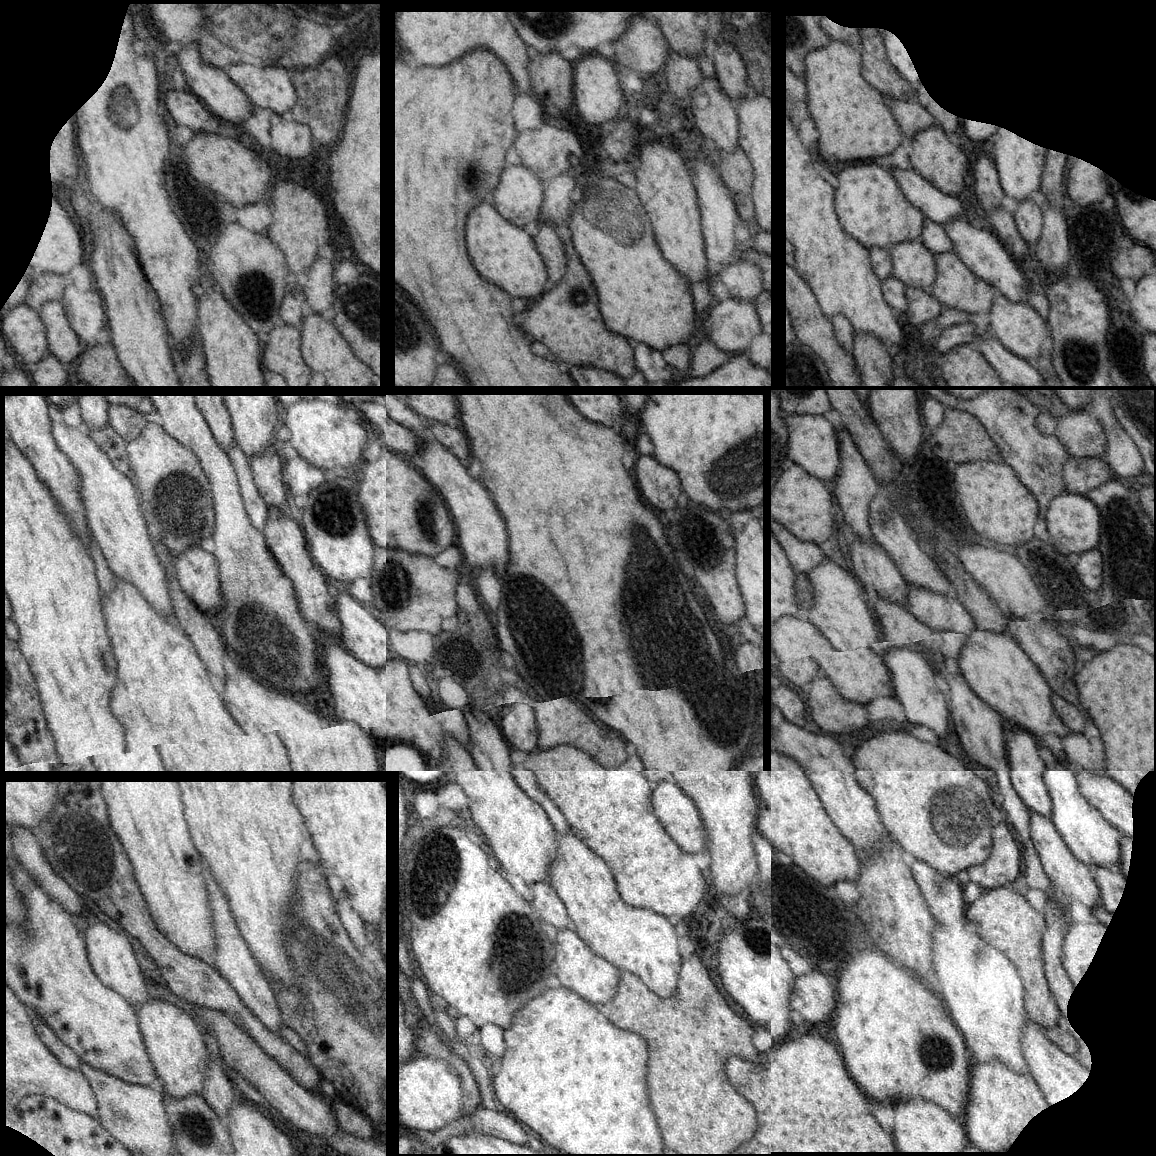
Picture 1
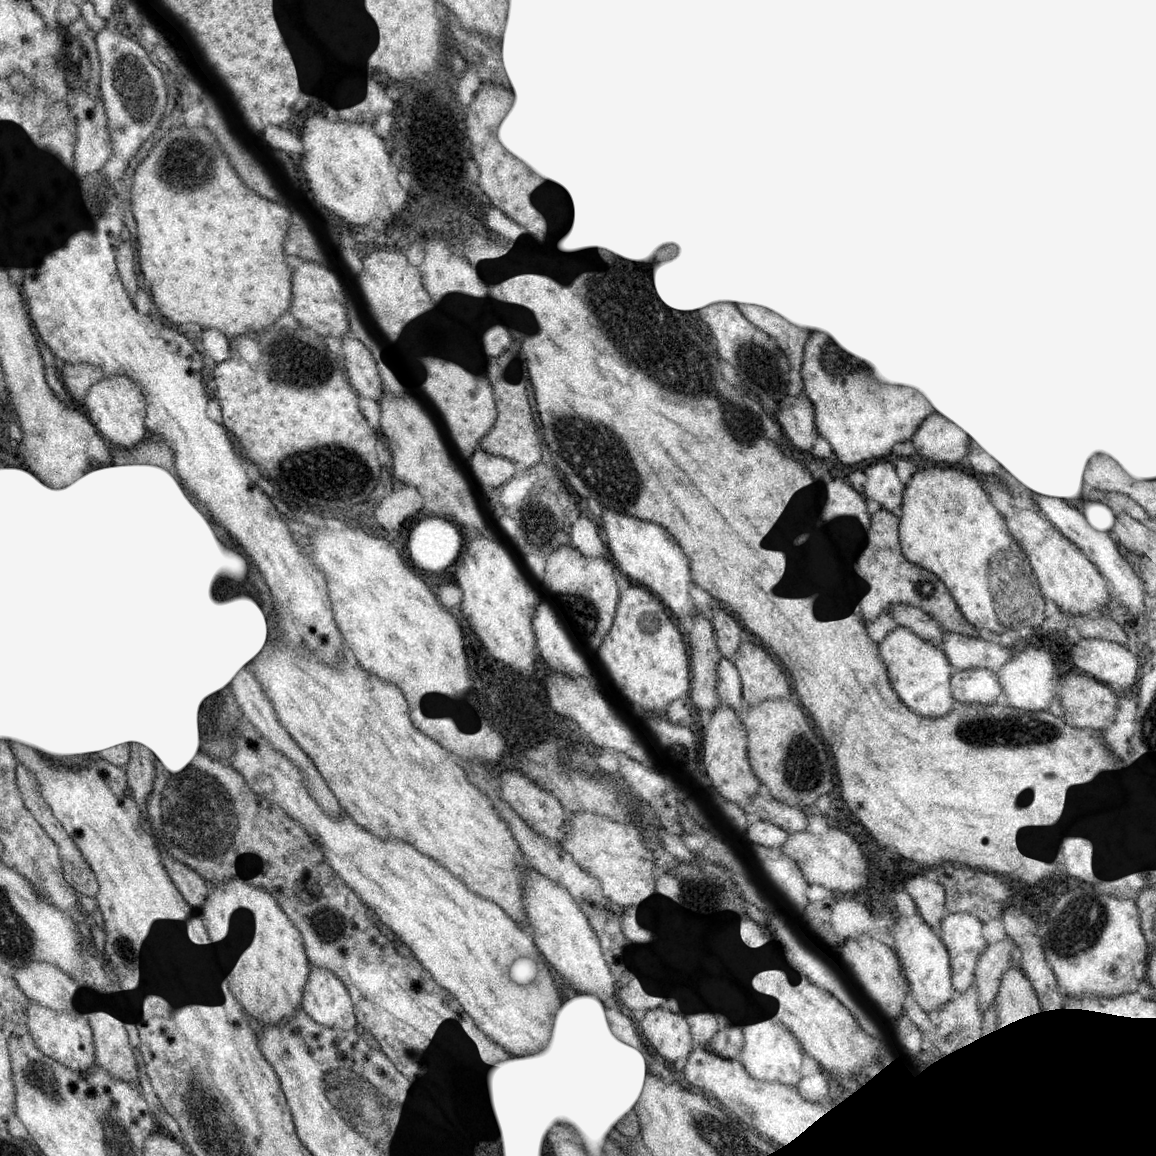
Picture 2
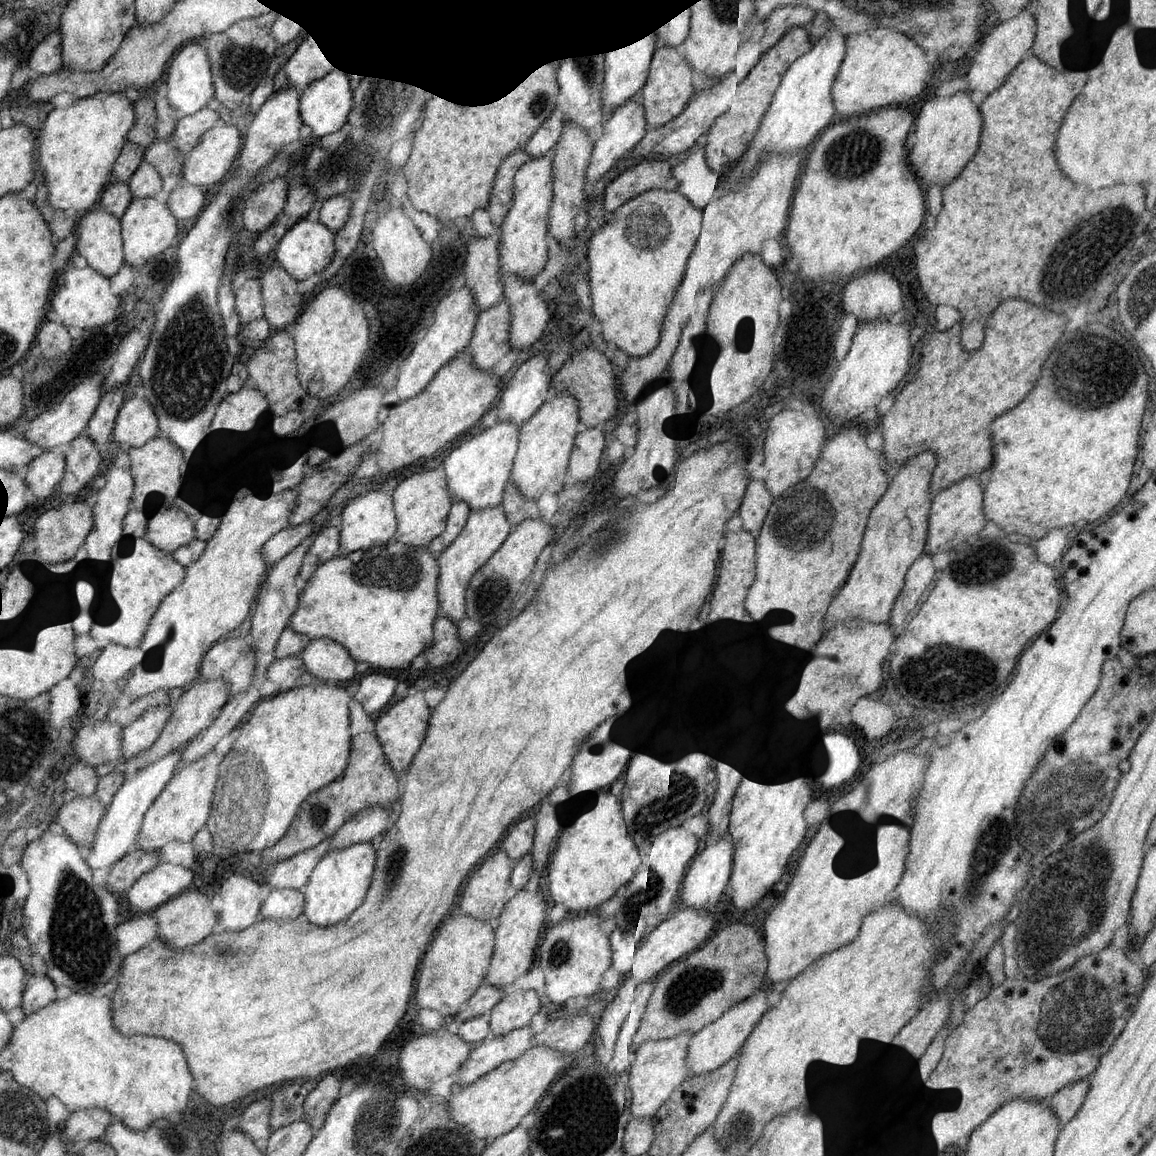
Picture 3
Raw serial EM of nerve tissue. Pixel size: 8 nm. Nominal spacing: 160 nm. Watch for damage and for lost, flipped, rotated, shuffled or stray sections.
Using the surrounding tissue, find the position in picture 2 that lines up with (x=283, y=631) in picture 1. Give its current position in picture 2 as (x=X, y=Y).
(x=510, y=687)

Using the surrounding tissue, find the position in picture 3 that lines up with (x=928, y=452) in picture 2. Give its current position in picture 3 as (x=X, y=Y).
(x=322, y=669)

